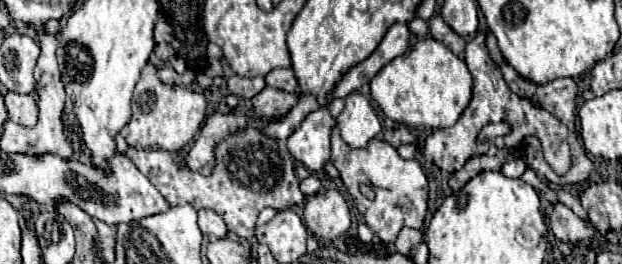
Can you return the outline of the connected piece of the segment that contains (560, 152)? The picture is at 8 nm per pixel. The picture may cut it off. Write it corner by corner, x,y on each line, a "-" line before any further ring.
478,32
466,46
466,52
464,52
464,62
474,78
474,88
472,88
472,100
468,104
468,108
464,110
464,114
460,116
460,120
450,126
450,128
438,128
434,130
428,138
426,138
426,144
424,144
424,156
426,158
432,158
432,162
440,168
440,170
446,170
446,172
456,172
460,170
468,158
476,156
476,154
482,154
488,150
486,144
478,142
478,134
482,130
484,124
488,122
500,122
500,120
506,120
510,126
512,126
512,132
504,138
496,138
494,144
498,148
518,148
522,138
524,136
536,136
542,144
542,152
544,152
544,160
552,166
552,170
562,176
570,170
570,150
568,150
568,130
566,126
556,118
556,116
550,116
550,112
546,112
544,108
538,108
534,106
528,98
520,98
516,96
508,84
504,82
502,78
502,72
500,68
494,64
494,60
490,58
488,54
488,48
486,48
486,34

